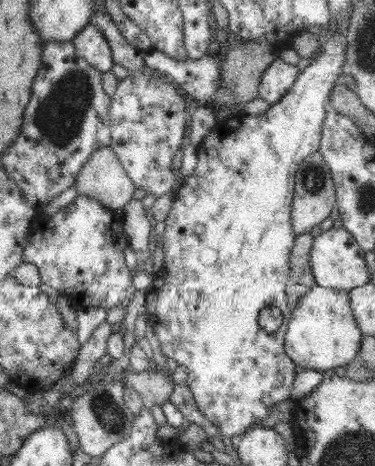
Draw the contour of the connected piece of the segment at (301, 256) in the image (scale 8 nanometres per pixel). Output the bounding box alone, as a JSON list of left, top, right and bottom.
[289,233,317,288]

